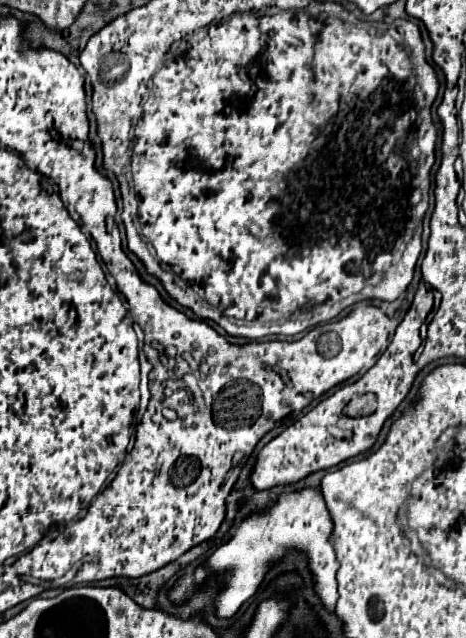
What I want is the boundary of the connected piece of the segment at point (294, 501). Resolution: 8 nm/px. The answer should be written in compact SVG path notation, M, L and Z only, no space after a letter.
M314 489L284 493L284 495L280 495L278 503L272 509L268 509L260 515L248 517L238 527L236 535L228 543L218 547L212 553L212 557L206 561L208 571L212 569L212 571L226 573L226 577L224 577L226 589L216 599L218 617L232 617L240 609L240 605L256 593L268 567L276 559L280 559L284 555L284 551L290 547L298 547L298 549L304 549L308 553L310 569L312 569L314 581L316 581L316 591L322 597L322 603L328 609L334 609L336 599L338 599L336 571L340 565L336 561L334 547L328 539L330 531L332 531L332 521L330 521L326 503L324 503L322 495Z

